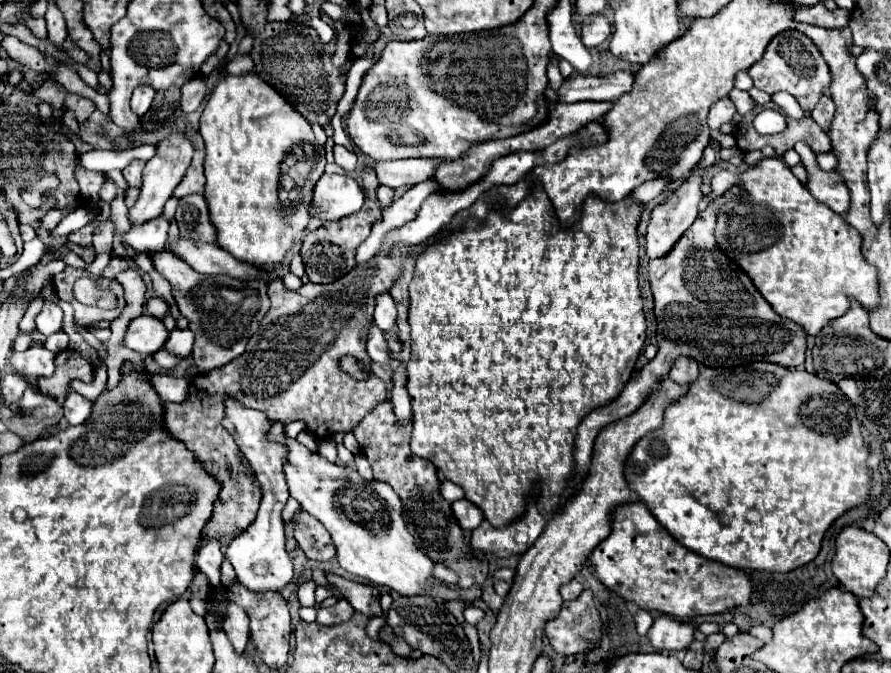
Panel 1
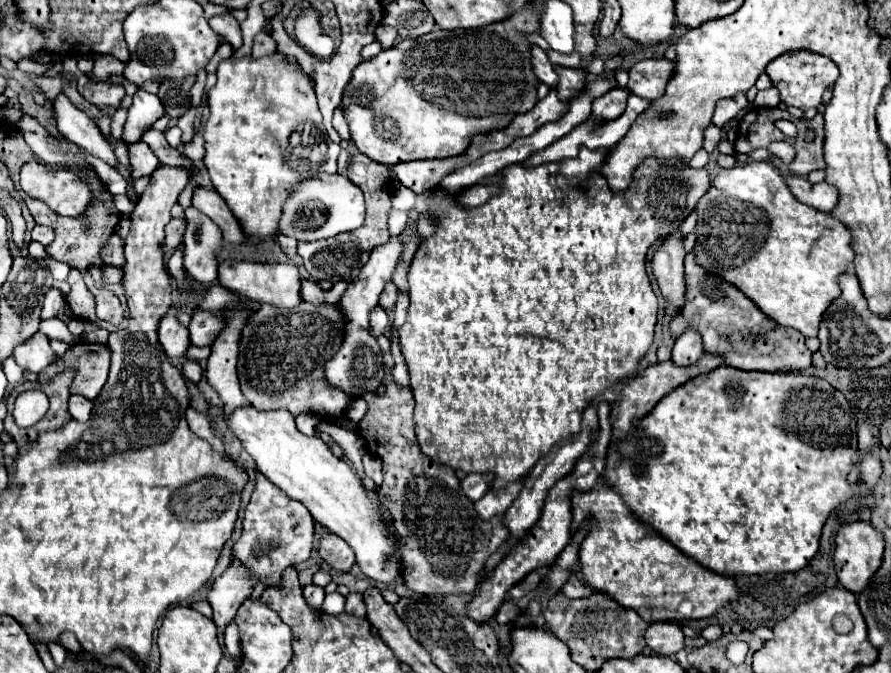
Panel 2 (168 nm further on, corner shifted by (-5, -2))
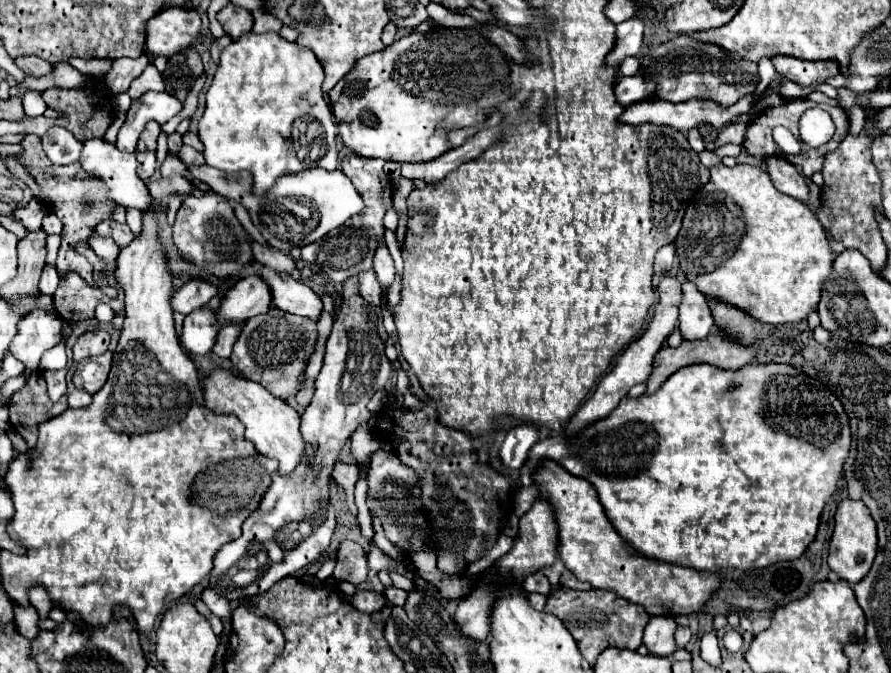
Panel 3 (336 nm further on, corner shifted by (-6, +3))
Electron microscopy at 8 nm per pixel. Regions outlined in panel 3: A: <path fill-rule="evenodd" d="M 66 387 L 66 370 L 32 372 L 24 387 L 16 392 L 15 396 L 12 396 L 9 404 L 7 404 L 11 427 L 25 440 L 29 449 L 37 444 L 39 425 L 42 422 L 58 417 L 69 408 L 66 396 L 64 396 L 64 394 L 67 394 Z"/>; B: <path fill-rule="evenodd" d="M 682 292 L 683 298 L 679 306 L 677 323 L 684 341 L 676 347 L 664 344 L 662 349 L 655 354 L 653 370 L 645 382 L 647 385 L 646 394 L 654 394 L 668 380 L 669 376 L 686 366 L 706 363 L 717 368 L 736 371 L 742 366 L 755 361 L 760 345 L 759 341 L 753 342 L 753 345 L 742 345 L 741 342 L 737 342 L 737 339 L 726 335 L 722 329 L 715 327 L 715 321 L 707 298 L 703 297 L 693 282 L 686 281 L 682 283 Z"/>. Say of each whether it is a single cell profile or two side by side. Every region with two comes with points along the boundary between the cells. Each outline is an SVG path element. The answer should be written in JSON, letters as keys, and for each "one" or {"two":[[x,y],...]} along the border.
{"A":{"two":[[41,371],[40,375],[45,382],[47,395],[56,401],[63,396]]},"B":{"two":[[715,327],[707,336],[701,339],[684,340]]}}

